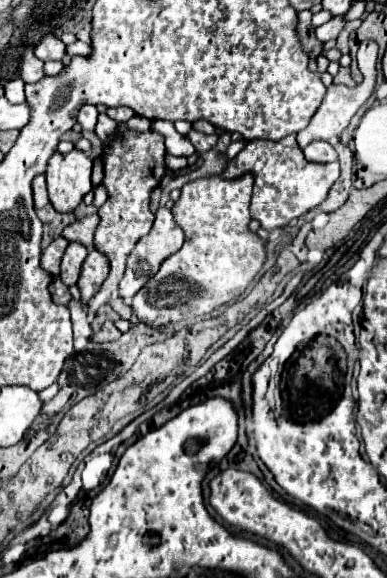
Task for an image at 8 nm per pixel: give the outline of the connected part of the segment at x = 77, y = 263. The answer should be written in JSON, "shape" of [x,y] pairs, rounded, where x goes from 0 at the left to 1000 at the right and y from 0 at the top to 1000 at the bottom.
{"shape":[[[202,419],[176,422],[176,429],[165,436],[165,446],[160,446],[160,460],[155,460],[160,464],[155,481],[171,495],[196,495],[222,439],[227,439],[227,433],[212,422],[202,422]]]}

